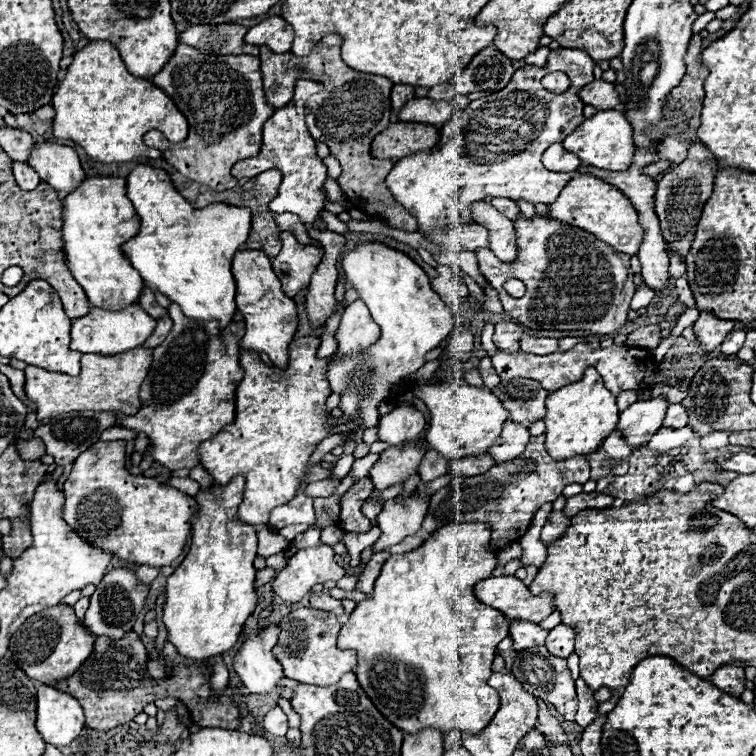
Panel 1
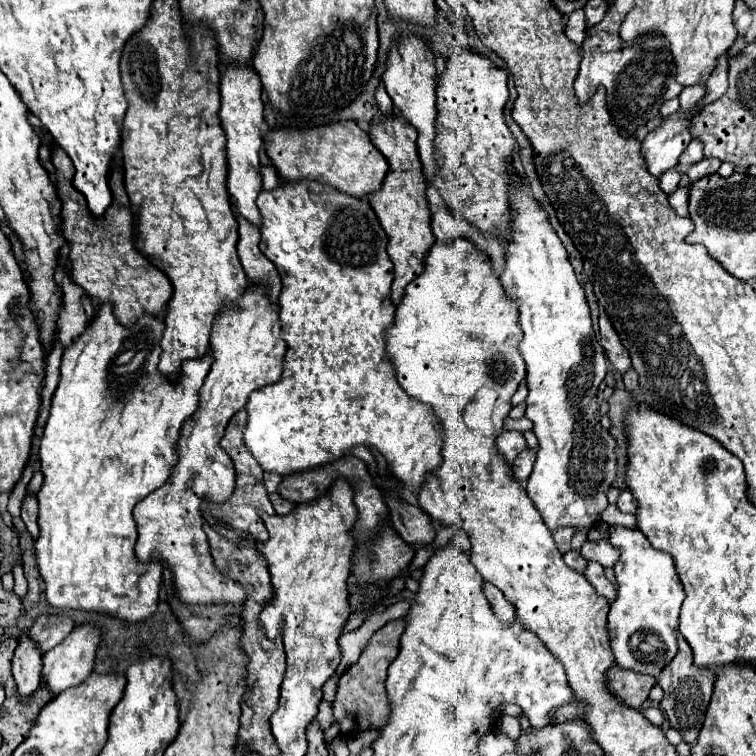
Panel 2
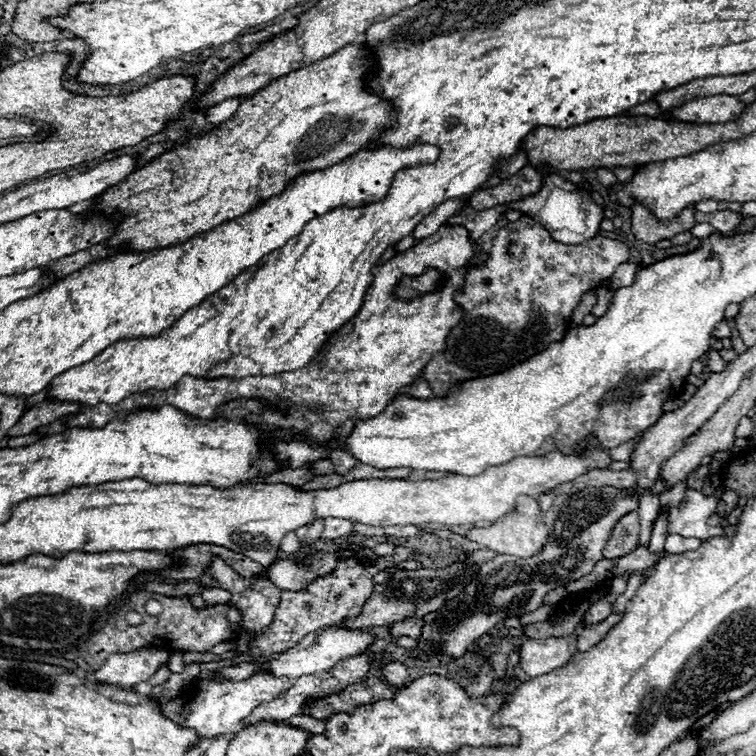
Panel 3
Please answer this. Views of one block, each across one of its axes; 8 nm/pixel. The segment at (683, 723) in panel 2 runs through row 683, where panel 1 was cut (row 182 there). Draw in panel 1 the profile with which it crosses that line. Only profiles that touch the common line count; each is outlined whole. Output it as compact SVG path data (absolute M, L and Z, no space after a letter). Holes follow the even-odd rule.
M696 142L688 148L688 158L682 164L674 166L658 182L656 214L660 218L662 236L664 236L664 242L666 242L668 250L674 252L680 260L686 258L686 254L692 246L692 240L694 240L694 234L696 234L696 224L700 220L702 208L712 194L716 170L718 168L714 166L714 158L710 158L710 152L700 142Z

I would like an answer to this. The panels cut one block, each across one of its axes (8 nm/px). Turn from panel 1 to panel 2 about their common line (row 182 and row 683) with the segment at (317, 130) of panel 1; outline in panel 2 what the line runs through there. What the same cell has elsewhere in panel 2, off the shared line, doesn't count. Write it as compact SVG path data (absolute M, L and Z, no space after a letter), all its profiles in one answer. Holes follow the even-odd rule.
M404 618L392 620L382 626L382 630L378 630L370 638L368 646L360 654L360 660L342 674L338 682L338 694L334 700L334 720L340 722L342 734L354 734L360 730L380 730L382 724L386 724L390 716L390 702L386 694L386 670L398 656L404 626Z

